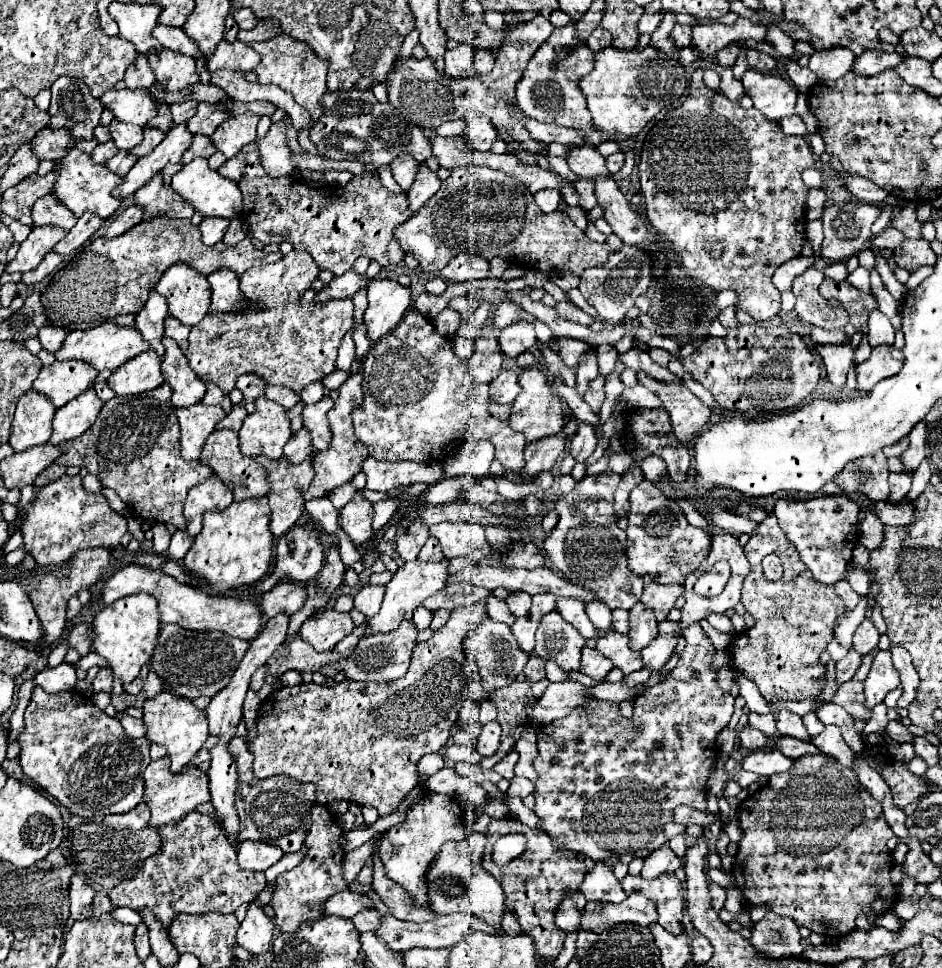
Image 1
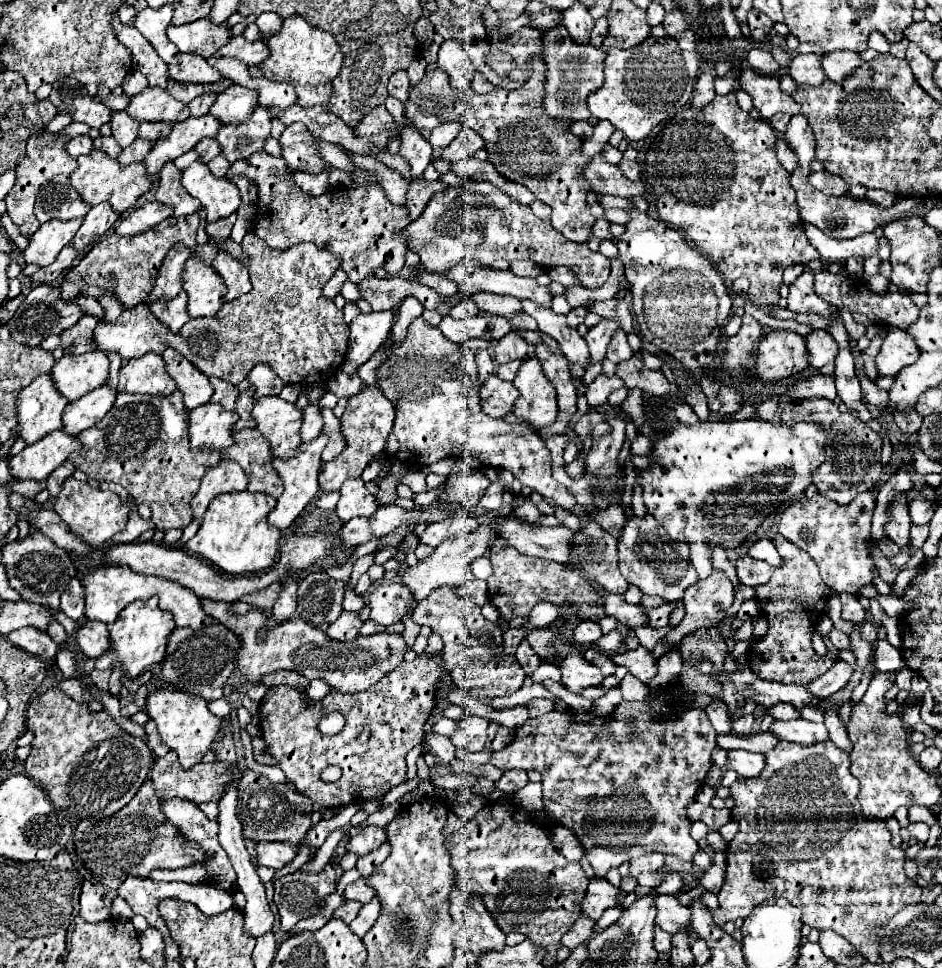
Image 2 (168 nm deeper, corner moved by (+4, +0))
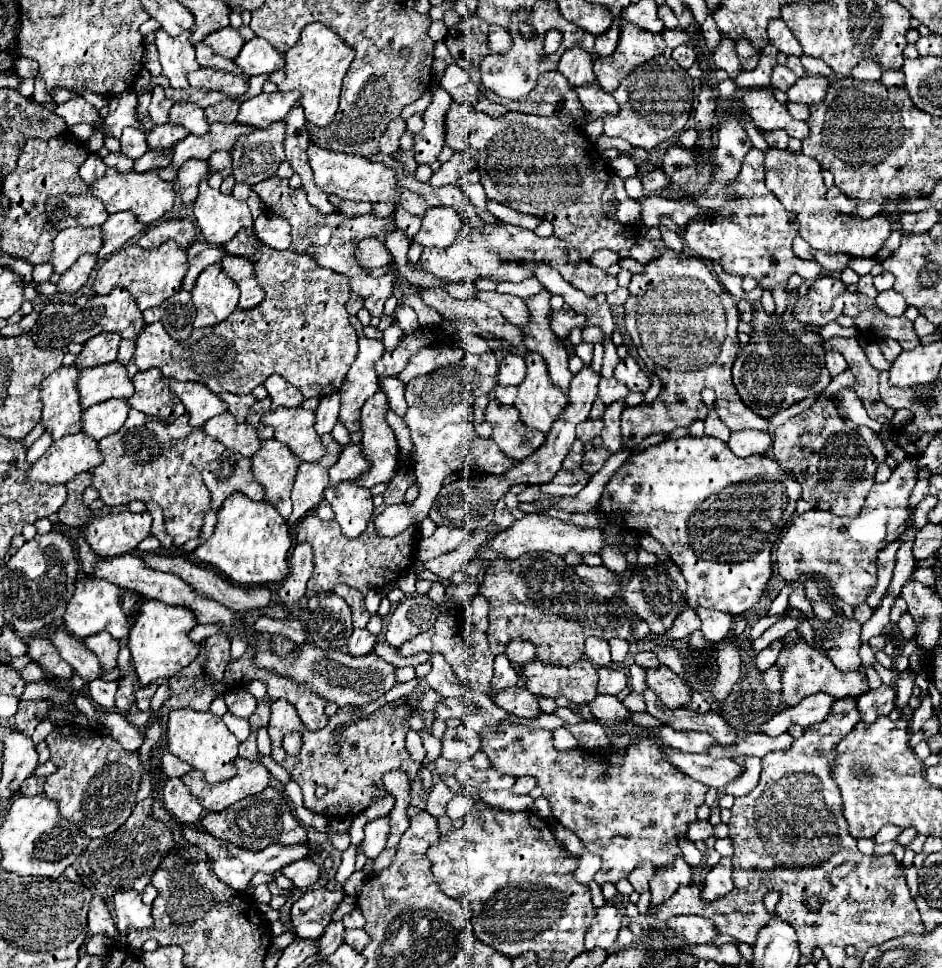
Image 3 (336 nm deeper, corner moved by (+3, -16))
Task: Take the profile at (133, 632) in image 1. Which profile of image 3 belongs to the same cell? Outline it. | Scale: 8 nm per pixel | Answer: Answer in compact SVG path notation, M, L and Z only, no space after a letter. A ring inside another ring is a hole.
M148 600L140 606L140 616L130 628L128 648L132 652L138 684L142 688L158 678L172 678L198 656L198 644L188 638L188 630L194 624L196 618L188 608L168 606L158 600Z

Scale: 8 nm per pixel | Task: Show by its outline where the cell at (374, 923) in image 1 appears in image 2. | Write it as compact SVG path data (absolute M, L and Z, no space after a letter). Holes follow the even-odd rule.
M349 900L349 902L345 902L333 916L335 916L335 918L341 918L345 924L351 924L351 920L357 916L359 910L361 910L361 904L355 904L353 900Z

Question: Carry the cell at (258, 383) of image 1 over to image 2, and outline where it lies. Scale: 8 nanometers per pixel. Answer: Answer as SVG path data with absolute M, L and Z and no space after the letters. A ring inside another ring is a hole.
M257 364L247 378L249 378L251 386L255 388L255 400L259 400L263 396L281 394L281 390L285 386L285 382L275 372L271 372L271 368L267 364Z

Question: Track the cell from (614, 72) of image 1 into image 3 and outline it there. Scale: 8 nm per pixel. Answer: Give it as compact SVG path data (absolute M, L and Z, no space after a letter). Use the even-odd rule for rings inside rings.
M656 56L656 60L634 68L622 80L620 88L612 92L612 96L618 102L620 110L618 114L606 114L602 118L604 134L618 136L628 140L632 146L652 150L686 128L694 104L694 82L690 74L672 58Z

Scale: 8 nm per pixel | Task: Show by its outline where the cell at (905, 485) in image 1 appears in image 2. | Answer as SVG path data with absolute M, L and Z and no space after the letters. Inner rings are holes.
M899 496L891 508L891 528L887 528L887 536L899 546L899 550L905 550L909 546L909 528L911 518L907 512L907 496Z

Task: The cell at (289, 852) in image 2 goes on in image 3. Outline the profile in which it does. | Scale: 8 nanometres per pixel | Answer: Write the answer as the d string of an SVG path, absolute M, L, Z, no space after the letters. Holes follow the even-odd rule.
M296 860L296 864L286 864L280 874L284 874L286 878L292 880L292 884L296 888L308 888L312 884L316 884L316 880L320 878L320 866L312 860Z

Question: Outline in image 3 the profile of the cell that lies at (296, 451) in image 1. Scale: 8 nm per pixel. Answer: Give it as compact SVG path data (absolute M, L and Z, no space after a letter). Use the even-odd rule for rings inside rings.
M330 394L320 400L320 406L316 408L316 432L322 436L330 432L338 420L338 410L340 410L340 396Z

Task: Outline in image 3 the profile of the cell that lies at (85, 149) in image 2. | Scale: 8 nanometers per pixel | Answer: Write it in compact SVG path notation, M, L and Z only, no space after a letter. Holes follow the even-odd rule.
M90 154L88 160L80 166L80 178L86 182L86 184L92 184L94 180L98 180L100 176L104 176L106 172L106 166L102 162L102 158L98 154Z

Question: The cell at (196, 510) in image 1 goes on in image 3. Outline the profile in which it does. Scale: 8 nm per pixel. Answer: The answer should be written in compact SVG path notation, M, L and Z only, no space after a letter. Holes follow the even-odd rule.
M224 450L222 456L202 470L206 488L210 490L210 508L220 510L222 502L232 492L242 492L250 500L264 500L262 486L252 478L248 458Z

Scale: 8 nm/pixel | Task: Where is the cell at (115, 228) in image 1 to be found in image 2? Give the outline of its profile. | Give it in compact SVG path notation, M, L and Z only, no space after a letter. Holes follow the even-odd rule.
M151 202L151 204L145 204L141 208L133 210L129 216L121 218L119 226L115 228L115 234L135 236L135 234L141 234L141 232L157 226L159 222L163 222L169 216L173 216L173 208L169 208L167 204L161 204L161 202Z

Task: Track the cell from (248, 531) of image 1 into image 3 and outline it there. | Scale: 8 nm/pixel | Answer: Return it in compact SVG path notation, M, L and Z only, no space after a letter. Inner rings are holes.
M236 492L228 496L218 512L214 534L208 542L194 550L194 556L224 572L234 584L256 586L268 582L280 582L288 576L288 550L292 536L286 520L264 502L252 502L244 494Z

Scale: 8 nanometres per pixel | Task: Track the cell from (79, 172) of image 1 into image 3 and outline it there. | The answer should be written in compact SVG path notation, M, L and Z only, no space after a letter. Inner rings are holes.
M108 168L106 174L100 180L90 184L90 192L94 194L96 190L98 190L98 198L104 202L108 214L128 210L136 216L136 220L140 220L140 224L156 222L174 204L174 186L172 186L172 182L164 182L162 178L158 178L156 170L148 170L148 172L142 172L142 174L140 172L120 174L118 170Z

